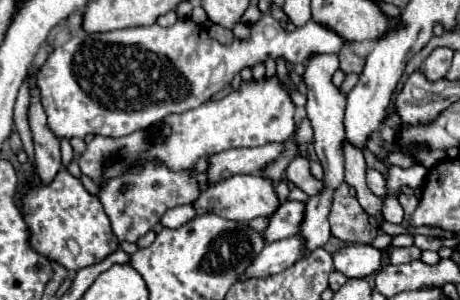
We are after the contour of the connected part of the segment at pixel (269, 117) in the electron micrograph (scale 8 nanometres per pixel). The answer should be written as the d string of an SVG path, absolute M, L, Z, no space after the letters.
M276 76L250 84L242 82L240 90L228 94L226 98L218 102L204 102L202 106L182 114L170 114L162 122L170 126L172 132L160 142L150 138L150 130L140 130L122 138L94 136L92 142L86 144L86 150L76 156L80 172L92 178L92 182L100 188L110 178L118 178L118 174L146 162L164 164L174 172L182 172L190 170L202 156L212 156L230 148L252 148L270 142L284 142L296 130L294 104Z

